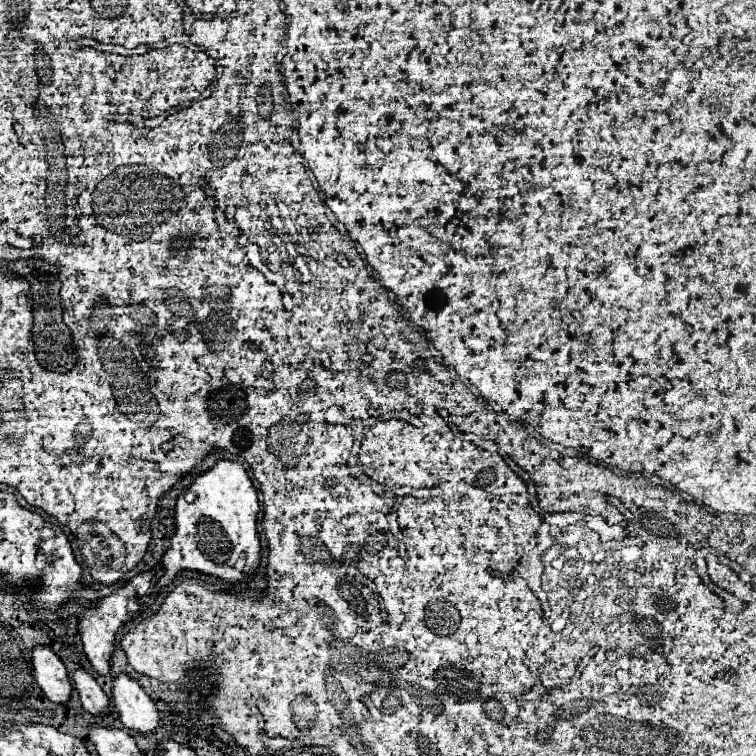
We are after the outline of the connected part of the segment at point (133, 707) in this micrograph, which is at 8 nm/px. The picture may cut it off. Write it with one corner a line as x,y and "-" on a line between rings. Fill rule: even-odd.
117,673
111,685
111,701
127,729
151,733
159,725
159,711
143,687
129,675

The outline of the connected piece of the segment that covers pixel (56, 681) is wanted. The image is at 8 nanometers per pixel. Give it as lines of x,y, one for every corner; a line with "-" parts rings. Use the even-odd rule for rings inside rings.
35,645
31,651
35,681
53,703
67,703
71,695
71,683
67,679
67,669
61,659
51,651
51,647

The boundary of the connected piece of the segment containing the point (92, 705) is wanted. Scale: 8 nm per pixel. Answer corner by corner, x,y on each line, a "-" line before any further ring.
75,669
73,671
73,685
79,693
81,705
93,713
93,715
105,715
109,713
109,697
103,693
103,689
97,685
95,677
87,673
85,669

